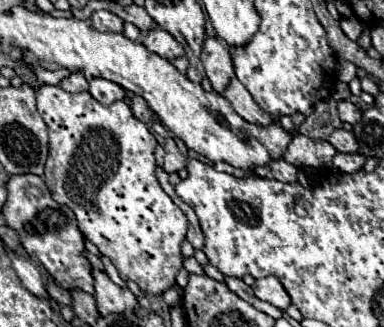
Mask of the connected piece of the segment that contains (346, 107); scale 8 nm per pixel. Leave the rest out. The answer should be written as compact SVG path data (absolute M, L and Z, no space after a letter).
M341 101L341 103L339 103L339 119L341 119L341 121L355 125L357 121L361 121L361 115L363 115L363 113L361 113L351 101Z

